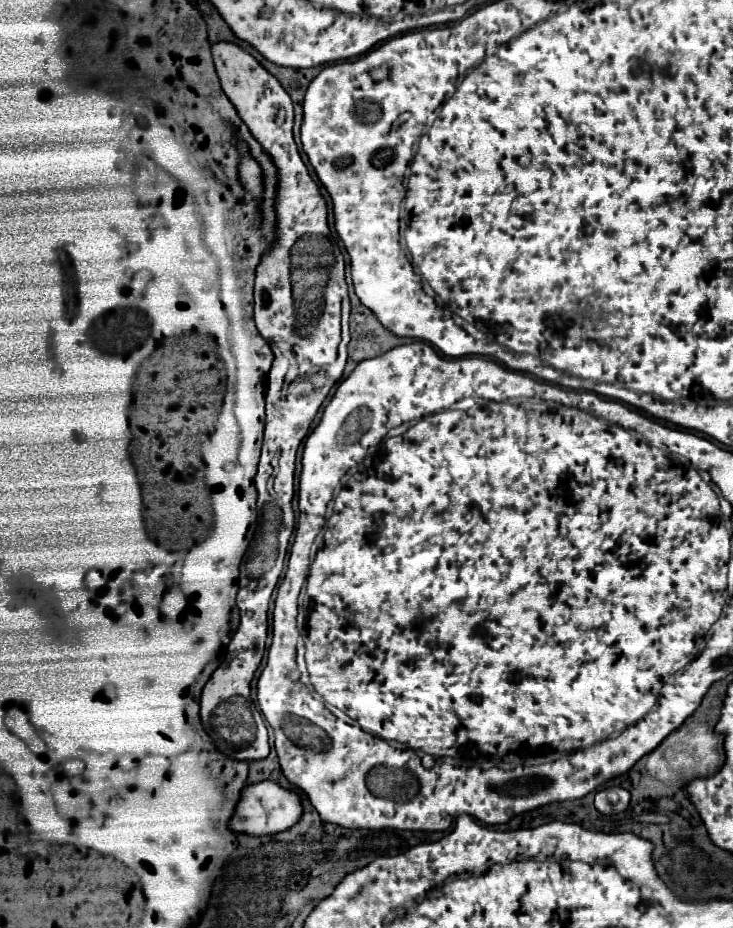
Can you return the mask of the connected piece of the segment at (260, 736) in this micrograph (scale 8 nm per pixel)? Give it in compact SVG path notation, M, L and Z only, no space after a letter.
M256 733L254 741L238 751L234 751L236 759L242 761L254 761L254 759L264 759L270 753L270 745L268 745L268 733Z

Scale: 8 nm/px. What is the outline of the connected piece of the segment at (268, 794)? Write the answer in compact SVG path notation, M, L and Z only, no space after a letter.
M260 781L256 785L248 785L242 789L242 797L230 821L230 829L236 833L248 833L248 835L272 835L296 825L302 813L304 813L302 797L296 791L284 789L276 781Z

